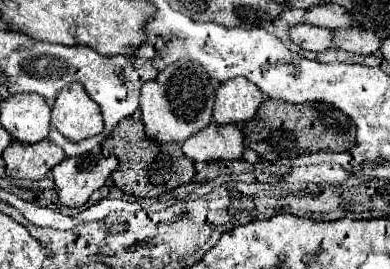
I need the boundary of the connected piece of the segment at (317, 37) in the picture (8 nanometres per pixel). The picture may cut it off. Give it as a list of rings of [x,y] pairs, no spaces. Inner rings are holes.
[[[305,23],[291,27],[291,39],[301,49],[307,49],[307,51],[325,51],[325,49],[333,47],[329,29],[321,29],[321,27],[305,25]]]

